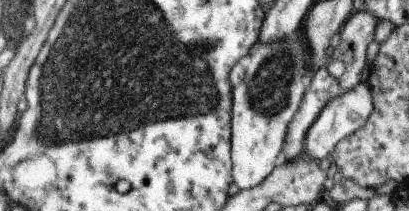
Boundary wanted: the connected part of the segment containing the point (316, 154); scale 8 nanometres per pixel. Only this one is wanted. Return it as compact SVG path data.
M368 82L360 84L355 88L345 91L344 95L334 98L316 118L312 127L308 130L306 141L306 153L312 161L320 161L329 156L333 156L337 145L351 133L357 132L368 123L373 109L373 93Z

